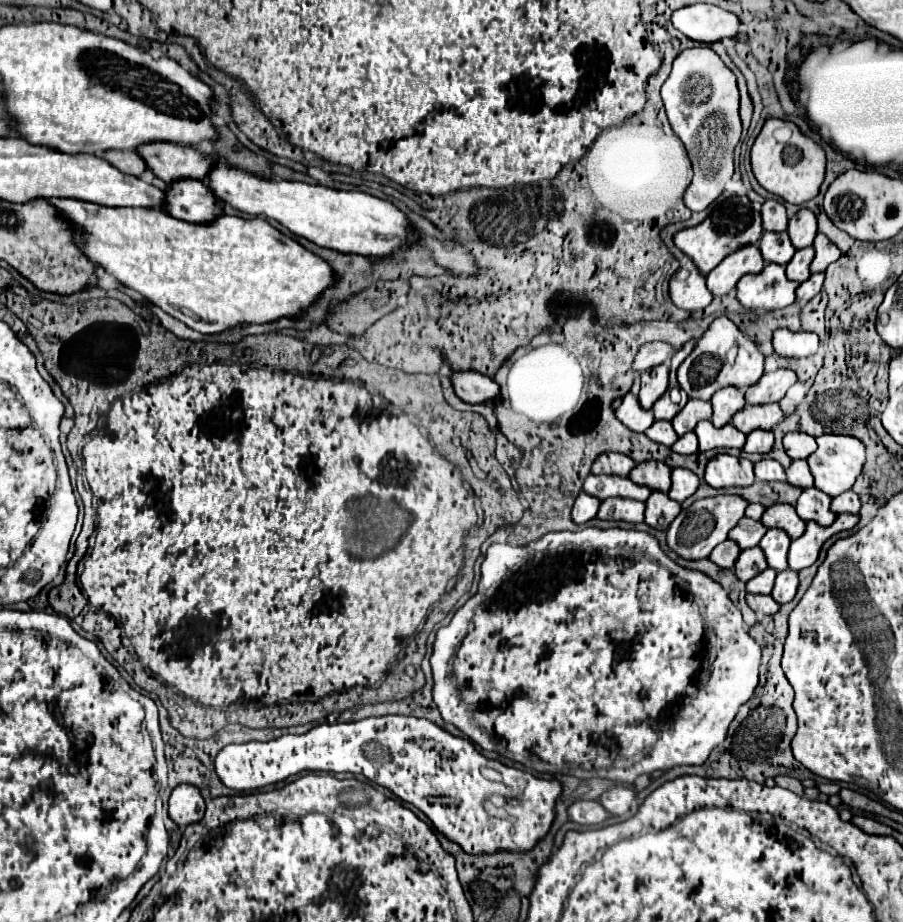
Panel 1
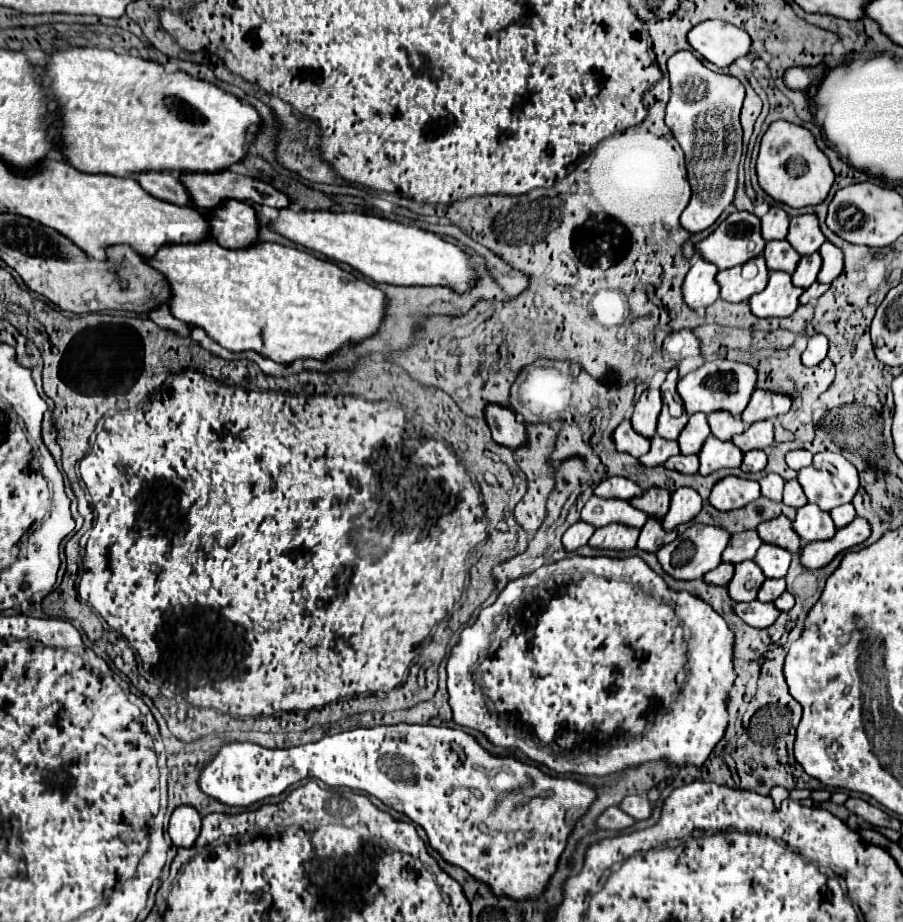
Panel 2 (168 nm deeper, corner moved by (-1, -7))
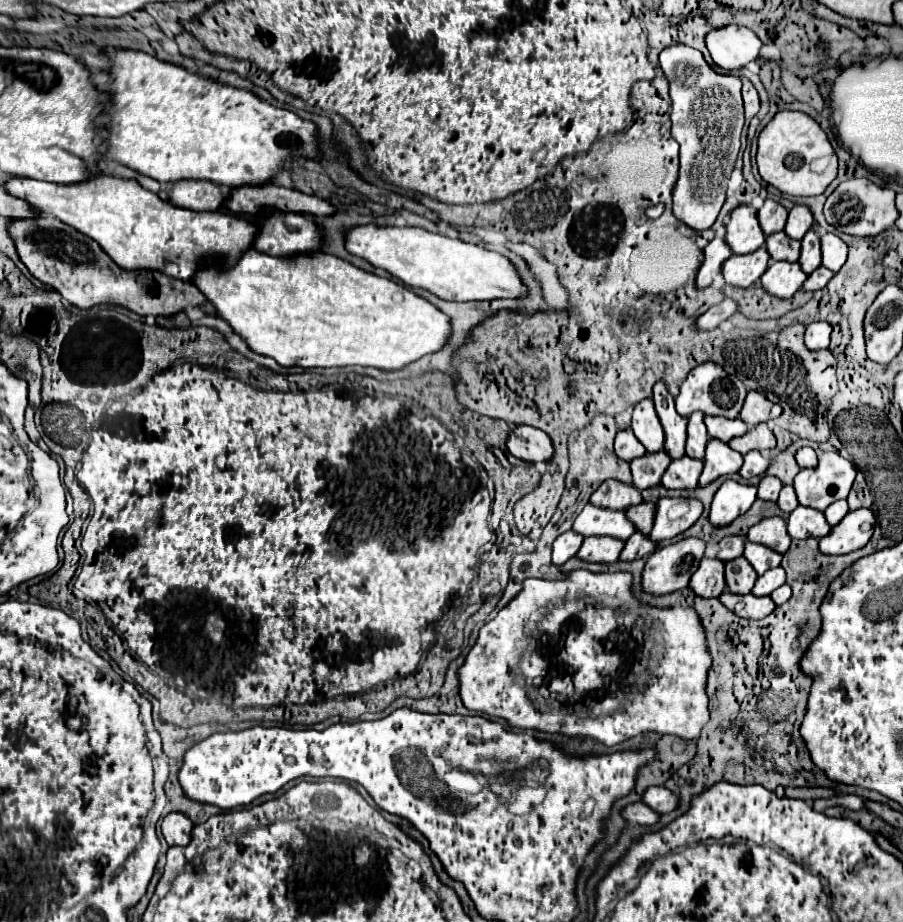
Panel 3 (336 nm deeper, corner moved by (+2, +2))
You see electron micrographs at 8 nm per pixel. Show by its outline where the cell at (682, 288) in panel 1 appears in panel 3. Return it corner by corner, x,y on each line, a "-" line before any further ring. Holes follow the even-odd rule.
716,236
706,248
704,248
704,264
698,270
696,276
696,284
698,288
706,288
714,282
714,278
720,274
720,266
724,260
728,260
732,256
732,250
728,244
724,244
726,240

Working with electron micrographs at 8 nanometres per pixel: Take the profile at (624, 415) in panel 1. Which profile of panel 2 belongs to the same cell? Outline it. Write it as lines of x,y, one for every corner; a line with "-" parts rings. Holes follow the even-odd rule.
629,419
621,421
613,433
613,439
615,439
615,445
619,451
625,451
625,453
631,453
633,457
641,457
643,453
647,453
649,449
649,439
635,433
635,429
631,427

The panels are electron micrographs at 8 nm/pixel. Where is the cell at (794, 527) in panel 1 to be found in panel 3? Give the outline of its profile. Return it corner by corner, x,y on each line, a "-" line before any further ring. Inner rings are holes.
764,518
750,528
748,540
768,546
778,554
784,554
790,548
790,536
786,532
786,522
782,518

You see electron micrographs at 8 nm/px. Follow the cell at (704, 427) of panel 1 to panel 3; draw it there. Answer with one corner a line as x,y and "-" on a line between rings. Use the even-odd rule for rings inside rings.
710,440
706,448
706,458
704,458
704,470
700,476
700,486
708,486
720,476
728,474
738,474
742,468
742,456
732,452
728,444

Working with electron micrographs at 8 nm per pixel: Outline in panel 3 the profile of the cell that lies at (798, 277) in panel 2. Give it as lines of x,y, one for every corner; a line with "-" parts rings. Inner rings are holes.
808,230
808,234
802,238
802,254
800,254
800,266
804,268
804,272
814,272
820,262
822,262
822,254
820,254
820,238
814,230

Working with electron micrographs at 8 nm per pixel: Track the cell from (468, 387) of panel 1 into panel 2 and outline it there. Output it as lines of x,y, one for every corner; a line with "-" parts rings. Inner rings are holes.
489,403
485,405
485,421
491,429
493,439
499,445
505,445
509,449
517,449
525,445
527,441
525,427
515,419
515,413
511,409
497,403

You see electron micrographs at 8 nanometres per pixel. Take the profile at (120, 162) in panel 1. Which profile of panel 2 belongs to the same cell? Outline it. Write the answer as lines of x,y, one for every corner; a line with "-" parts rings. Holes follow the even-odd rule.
141,171
137,175
133,175
133,179
151,195
175,203
175,205
189,205
187,199
187,191
183,189
183,185
179,183
177,177
173,177
171,171

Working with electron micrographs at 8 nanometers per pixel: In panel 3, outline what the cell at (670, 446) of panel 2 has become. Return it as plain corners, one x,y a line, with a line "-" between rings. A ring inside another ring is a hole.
664,452
646,454
640,460
632,460
630,470
632,470
634,486
638,490
646,490
646,488
660,486
662,474
666,472
668,464
670,464
670,460
668,460
668,456
664,456

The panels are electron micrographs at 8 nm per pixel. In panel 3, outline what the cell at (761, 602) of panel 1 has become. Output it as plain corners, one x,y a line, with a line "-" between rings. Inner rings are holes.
724,592
720,596
720,602
730,612
734,612
736,616
740,616
740,618
754,618
754,620
760,620
760,618
768,616
776,608
776,604
772,602
770,596
758,598
754,594
732,594
732,592

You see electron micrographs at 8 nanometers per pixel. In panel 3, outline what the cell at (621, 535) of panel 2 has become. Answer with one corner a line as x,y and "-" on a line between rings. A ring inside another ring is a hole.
608,536
600,538
588,538
584,540
582,548
578,550
578,558
584,562
596,562
596,564
612,564
618,560
622,546
618,540
608,540

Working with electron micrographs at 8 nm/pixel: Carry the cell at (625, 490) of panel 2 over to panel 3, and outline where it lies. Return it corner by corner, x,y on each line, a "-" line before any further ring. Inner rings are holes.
606,480
590,498
590,504
608,510
628,510
630,506
640,504
640,492
632,484
618,484
616,480

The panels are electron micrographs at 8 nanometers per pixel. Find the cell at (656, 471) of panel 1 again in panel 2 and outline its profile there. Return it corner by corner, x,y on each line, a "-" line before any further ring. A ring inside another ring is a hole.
663,487
647,489
641,495
631,499
631,505
635,505
637,509
643,509
645,513
659,517
659,519
665,517
669,503
671,503
671,493
669,493
669,489
663,489

